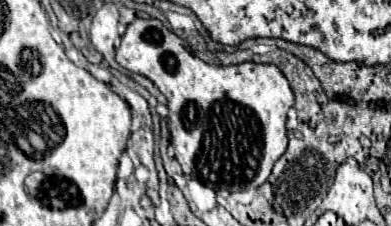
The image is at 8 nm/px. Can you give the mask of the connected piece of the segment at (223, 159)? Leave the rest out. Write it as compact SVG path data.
M137 18L133 20L129 26L127 26L127 32L123 34L121 38L121 46L117 48L117 62L129 70L129 72L135 72L135 74L143 74L147 76L167 98L167 108L169 108L169 132L171 132L171 146L175 148L175 158L177 162L181 164L183 168L183 174L191 176L193 180L199 180L201 184L213 188L215 192L217 190L229 190L229 192L235 192L235 190L253 190L253 188L259 188L261 184L267 182L271 170L273 170L273 164L283 156L283 152L287 150L287 128L285 128L285 120L287 120L287 112L289 108L295 104L295 94L289 86L289 80L283 76L283 72L273 66L273 64L255 64L255 62L243 62L243 64L235 64L235 66L211 66L207 62L203 62L201 58L193 56L187 48L185 48L185 42L175 36L169 28L165 28L163 22L155 20L155 18Z

